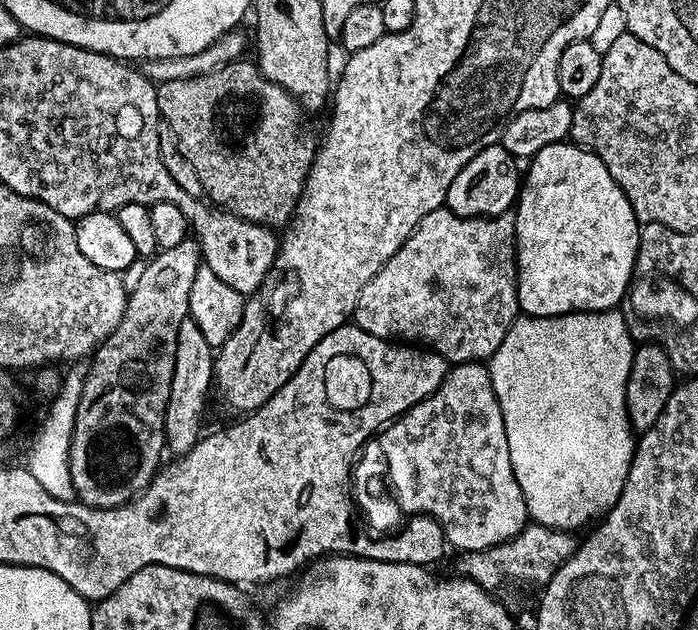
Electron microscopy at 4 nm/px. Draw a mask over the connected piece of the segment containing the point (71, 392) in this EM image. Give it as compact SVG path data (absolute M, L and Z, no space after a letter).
M73 363L69 368L72 369L69 370L68 377L65 380L63 377L62 383L55 393L57 396L53 398L52 405L49 406L48 413L45 414L44 421L41 422L40 429L37 430L36 437L32 440L32 449L29 450L28 461L26 461L28 472L34 474L34 478L38 478L42 490L46 490L46 494L54 494L54 498L59 500L72 500L76 495L70 478L68 455L70 454L70 442L74 430L74 418L78 410L80 395L84 389L86 375L83 363Z

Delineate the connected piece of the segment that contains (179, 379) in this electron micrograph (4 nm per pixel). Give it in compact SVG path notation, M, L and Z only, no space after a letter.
M190 318L178 326L178 342L176 343L176 353L174 354L174 378L170 382L170 398L166 402L166 414L164 415L164 443L169 453L183 454L189 452L200 439L202 429L200 429L200 415L204 412L204 399L208 396L208 388L214 384L214 349L210 342L206 342L206 337L202 335L202 330Z

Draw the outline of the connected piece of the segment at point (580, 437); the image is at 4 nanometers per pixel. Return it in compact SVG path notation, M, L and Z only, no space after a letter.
M609 310L607 312L564 312L561 316L521 314L510 326L506 338L502 338L502 346L498 346L498 350L492 355L487 370L492 379L494 394L498 398L498 406L502 410L502 422L506 426L506 446L510 446L510 466L514 470L514 478L518 478L518 486L522 490L522 498L526 502L528 515L535 523L547 528L575 533L576 528L582 527L583 524L591 525L599 521L604 513L611 510L618 502L622 494L622 486L626 482L632 465L632 453L636 451L632 424L628 420L628 399L626 398L626 382L630 378L633 351L634 341L628 332L623 314L618 310Z

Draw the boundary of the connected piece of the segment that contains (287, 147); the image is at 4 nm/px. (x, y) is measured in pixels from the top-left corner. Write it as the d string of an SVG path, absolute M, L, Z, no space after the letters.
M248 58L234 60L223 68L215 68L210 74L158 84L156 97L161 121L174 134L182 158L186 158L194 174L198 174L204 196L213 205L273 230L291 221L298 198L304 193L304 183L316 160L318 147L317 137L312 137L311 130L300 125L300 101L282 90L282 86L265 78Z

